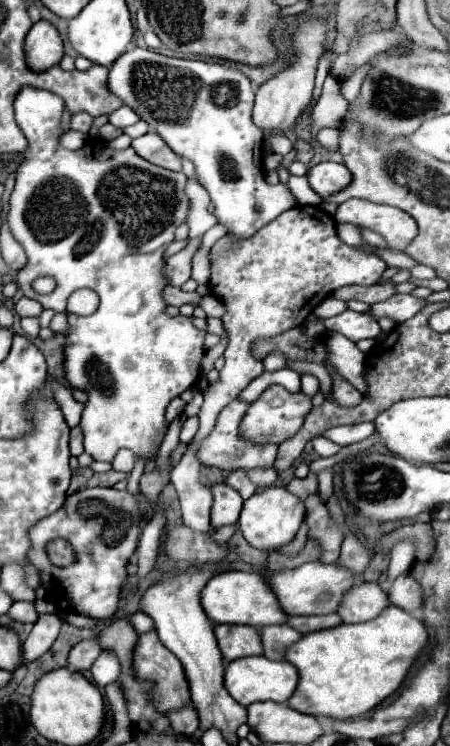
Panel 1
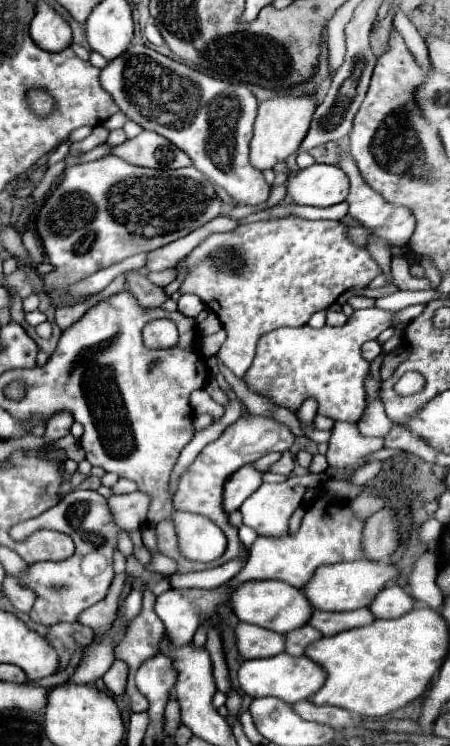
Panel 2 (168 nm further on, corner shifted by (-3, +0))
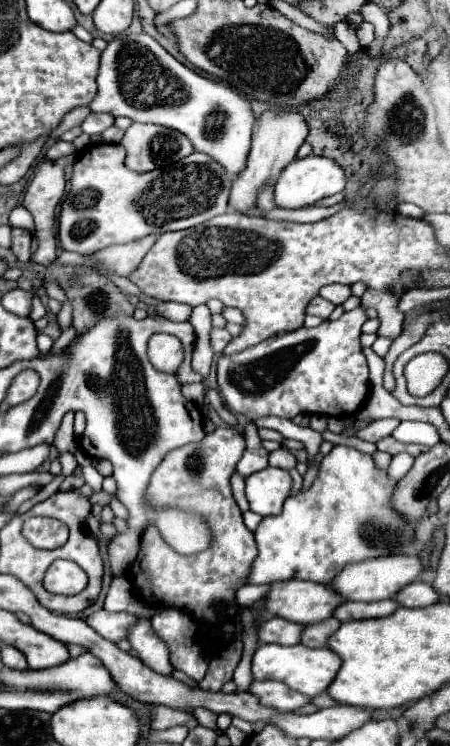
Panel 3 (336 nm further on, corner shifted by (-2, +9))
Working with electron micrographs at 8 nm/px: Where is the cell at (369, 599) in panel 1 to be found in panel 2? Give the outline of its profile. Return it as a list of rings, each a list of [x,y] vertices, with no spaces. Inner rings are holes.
[[[391,586],[381,590],[369,608],[375,614],[375,618],[399,618],[413,610],[413,606],[413,596],[409,596],[401,586]]]

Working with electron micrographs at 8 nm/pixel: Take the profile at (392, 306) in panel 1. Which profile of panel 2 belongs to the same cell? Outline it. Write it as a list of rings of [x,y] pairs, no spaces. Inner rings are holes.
[[[367,308],[355,310],[345,326],[319,330],[311,326],[279,328],[265,334],[257,344],[257,354],[251,368],[241,378],[247,388],[259,396],[269,396],[277,406],[285,406],[295,412],[307,398],[317,400],[317,412],[333,420],[359,422],[365,400],[365,378],[369,374],[369,362],[363,360],[359,348],[367,340],[375,340],[385,328],[389,328],[393,312]]]

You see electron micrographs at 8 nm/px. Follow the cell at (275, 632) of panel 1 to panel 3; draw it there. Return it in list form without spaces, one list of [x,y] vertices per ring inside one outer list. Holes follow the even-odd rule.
[[[328,617],[320,623],[314,623],[314,625],[306,625],[302,629],[302,645],[308,645],[308,647],[324,647],[328,637],[340,627],[340,621],[336,621],[334,617]]]

